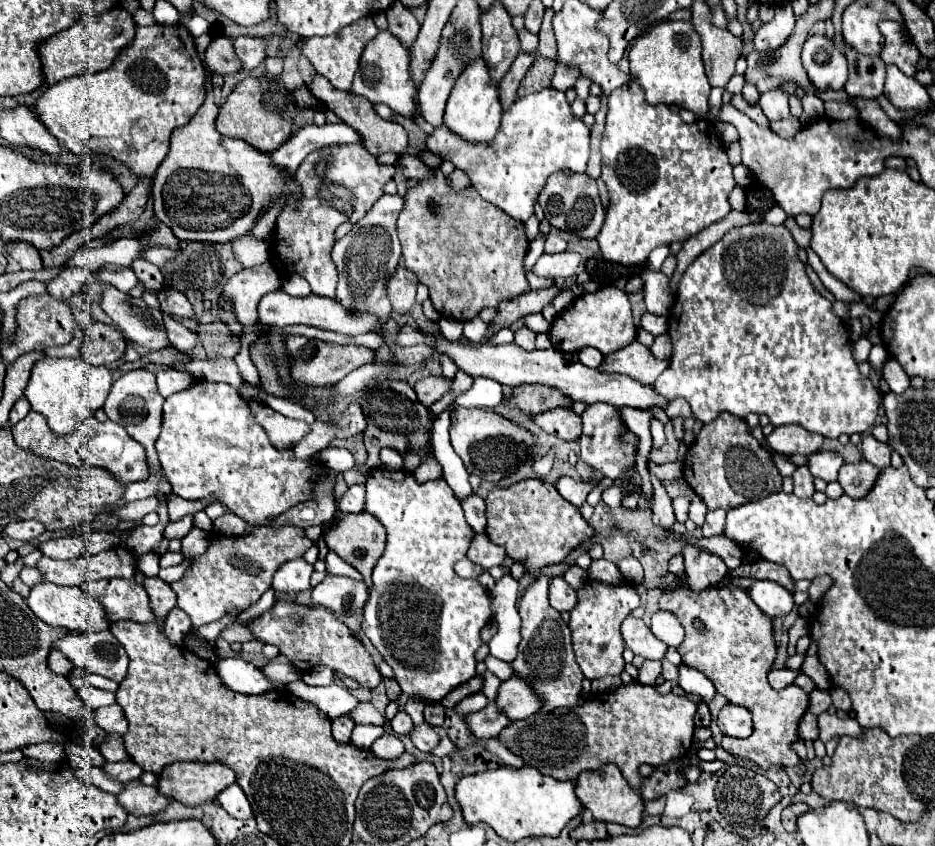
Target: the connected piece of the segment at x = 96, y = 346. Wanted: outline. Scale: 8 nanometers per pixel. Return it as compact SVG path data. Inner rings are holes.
M94 321L82 343L82 357L90 365L110 365L124 355L126 339L112 325Z

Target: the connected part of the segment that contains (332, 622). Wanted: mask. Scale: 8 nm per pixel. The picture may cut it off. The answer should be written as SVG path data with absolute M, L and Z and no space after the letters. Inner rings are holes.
M278 601L270 611L254 619L248 629L258 637L258 641L278 647L280 653L286 655L300 673L306 673L318 665L326 665L336 673L356 679L368 689L374 689L382 679L360 639L324 607L304 607L290 601Z

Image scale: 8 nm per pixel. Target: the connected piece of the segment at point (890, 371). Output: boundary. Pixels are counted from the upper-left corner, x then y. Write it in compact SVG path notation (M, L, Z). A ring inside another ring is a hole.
M892 357L886 361L884 365L884 381L888 383L888 387L894 391L894 393L902 393L906 391L906 387L910 385L910 379L908 375L904 373L904 369L898 365L898 361L894 361Z

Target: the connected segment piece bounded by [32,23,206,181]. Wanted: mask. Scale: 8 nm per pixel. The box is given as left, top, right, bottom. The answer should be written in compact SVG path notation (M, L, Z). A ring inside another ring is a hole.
M182 23L176 25L136 25L136 35L114 59L112 67L90 73L68 77L44 91L44 95L32 105L44 127L76 157L84 159L88 151L108 155L118 163L126 165L136 179L152 179L158 165L168 153L170 133L176 127L184 127L196 115L206 99L206 69L196 51L194 37Z

